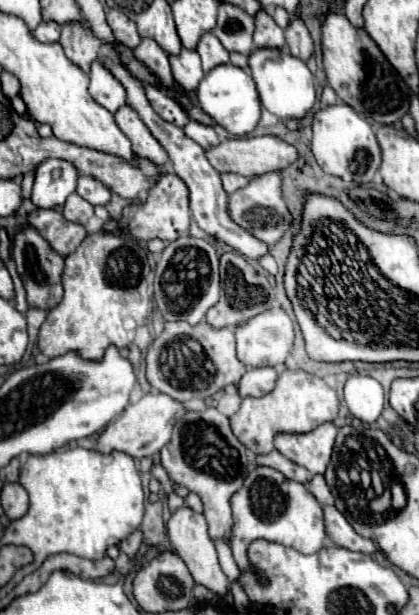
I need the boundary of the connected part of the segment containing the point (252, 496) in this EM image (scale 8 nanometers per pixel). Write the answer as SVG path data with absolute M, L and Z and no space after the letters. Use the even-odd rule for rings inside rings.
M256 466L244 478L242 488L230 498L230 506L232 506L232 520L234 520L230 548L240 570L250 568L246 558L246 548L254 540L284 544L294 550L302 550L304 554L318 552L324 546L326 532L322 520L322 506L304 484L286 478L282 472L274 468Z

